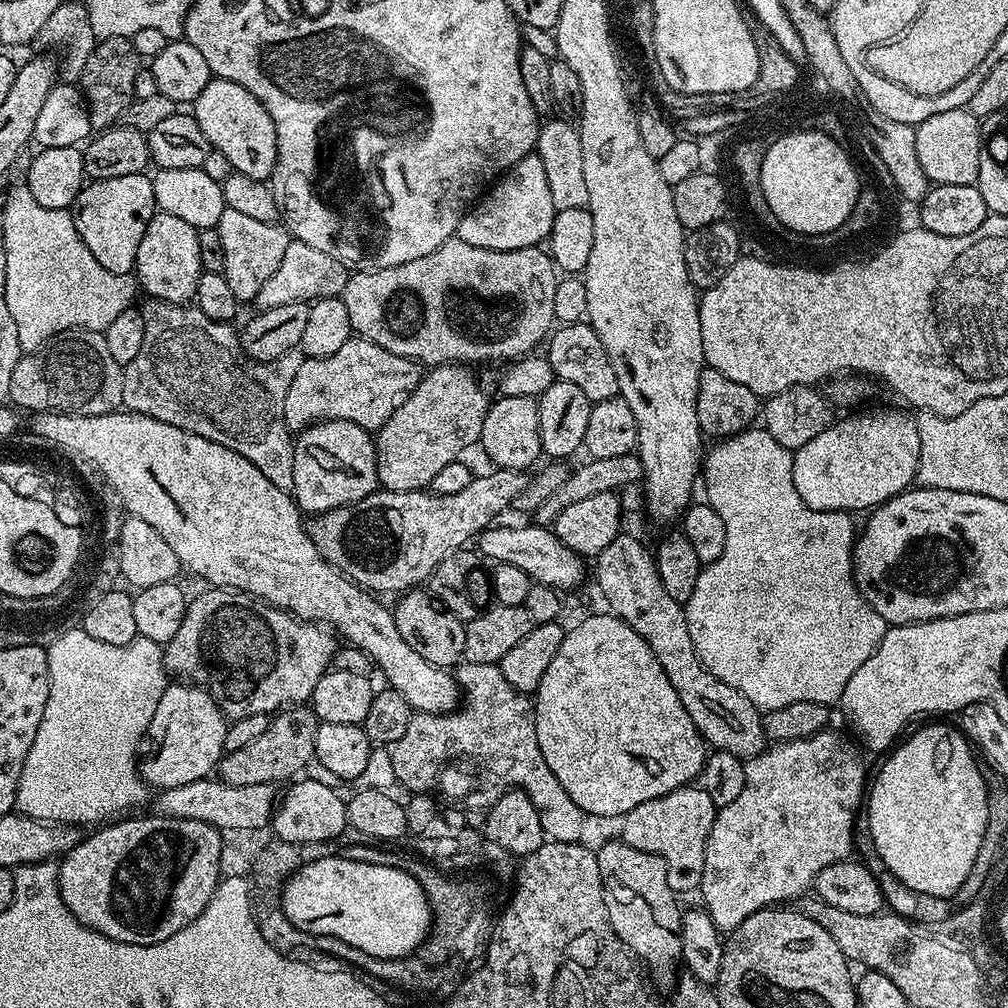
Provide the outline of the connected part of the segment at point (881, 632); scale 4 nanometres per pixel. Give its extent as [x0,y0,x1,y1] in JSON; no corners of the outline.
[684,426,889,713]

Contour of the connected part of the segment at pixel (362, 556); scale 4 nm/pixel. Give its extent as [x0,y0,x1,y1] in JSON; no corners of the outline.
[306,468,529,594]

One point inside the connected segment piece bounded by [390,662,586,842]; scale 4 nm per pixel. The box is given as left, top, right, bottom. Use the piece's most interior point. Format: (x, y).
(489, 745)

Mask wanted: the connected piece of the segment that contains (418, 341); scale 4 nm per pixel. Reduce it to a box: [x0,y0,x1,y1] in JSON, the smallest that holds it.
[342,238,558,366]

